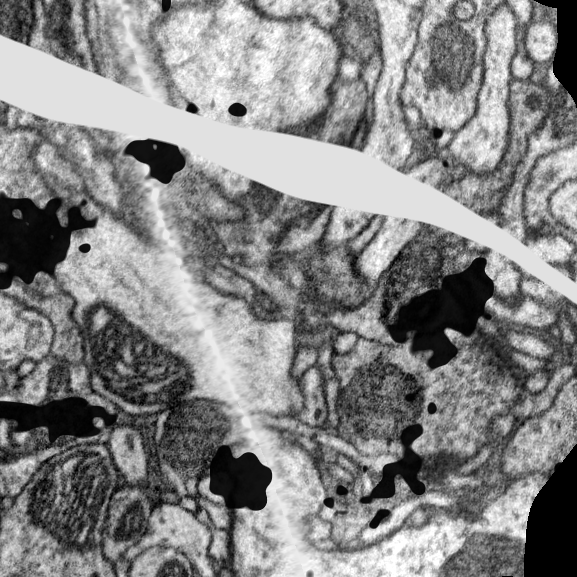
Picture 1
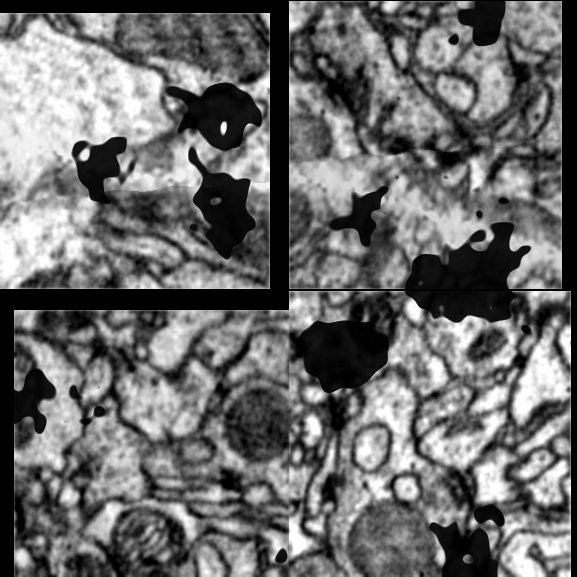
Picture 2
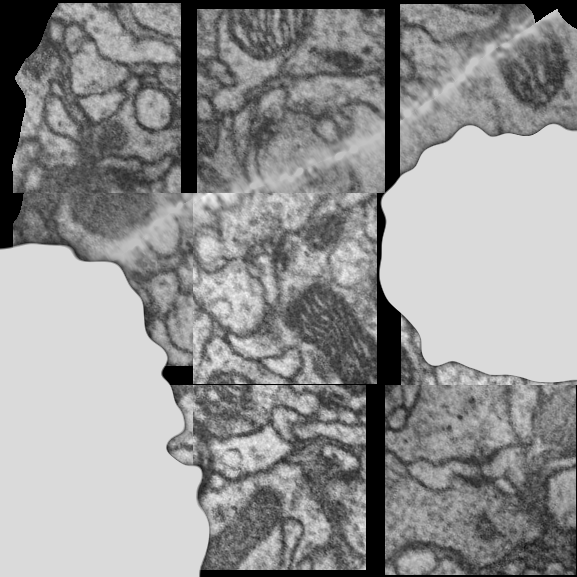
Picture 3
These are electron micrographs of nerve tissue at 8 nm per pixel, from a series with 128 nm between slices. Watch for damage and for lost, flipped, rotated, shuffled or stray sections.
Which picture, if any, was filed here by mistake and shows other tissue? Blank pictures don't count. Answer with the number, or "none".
none

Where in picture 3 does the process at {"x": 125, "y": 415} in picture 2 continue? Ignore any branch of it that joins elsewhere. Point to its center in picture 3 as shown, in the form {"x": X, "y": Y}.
{"x": 321, "y": 93}

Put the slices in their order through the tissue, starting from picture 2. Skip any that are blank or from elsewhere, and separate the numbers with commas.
2, 3, 1

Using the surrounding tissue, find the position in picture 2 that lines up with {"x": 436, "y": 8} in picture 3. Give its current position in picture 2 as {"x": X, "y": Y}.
{"x": 55, "y": 411}

